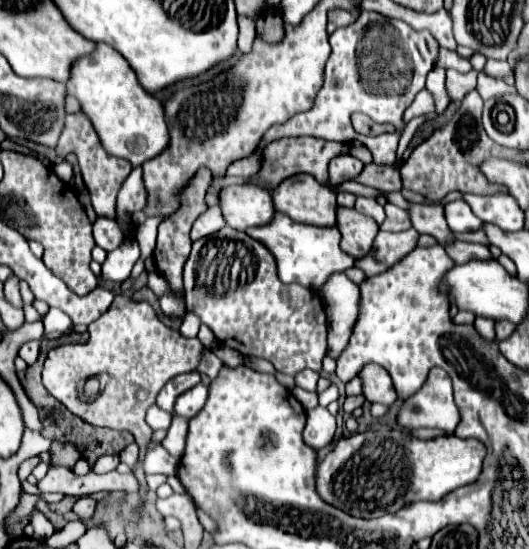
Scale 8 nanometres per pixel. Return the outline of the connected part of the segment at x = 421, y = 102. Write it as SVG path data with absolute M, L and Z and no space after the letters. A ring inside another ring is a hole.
M422 89L416 99L412 101L412 105L404 111L403 120L404 125L414 119L414 117L420 117L420 115L428 115L428 111L434 111L434 101L432 101L432 93L428 89Z

